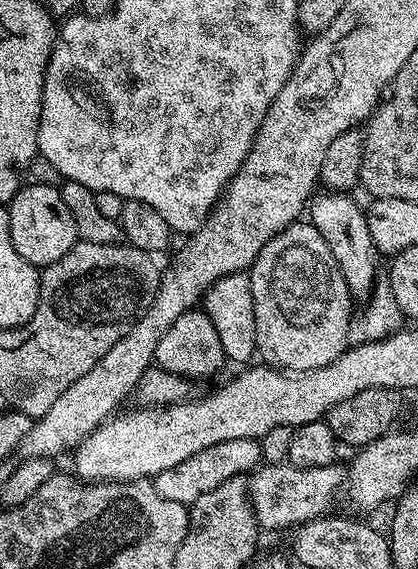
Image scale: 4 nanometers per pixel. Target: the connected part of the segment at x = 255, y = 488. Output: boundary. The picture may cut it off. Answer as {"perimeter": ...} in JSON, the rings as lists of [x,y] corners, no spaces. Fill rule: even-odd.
{"perimeter":[[[288,462],[283,464],[265,464],[258,467],[248,477],[249,501],[258,525],[265,528],[294,529],[317,516],[326,515],[333,504],[333,495],[346,483],[347,472],[340,463],[327,466],[300,468]]]}

